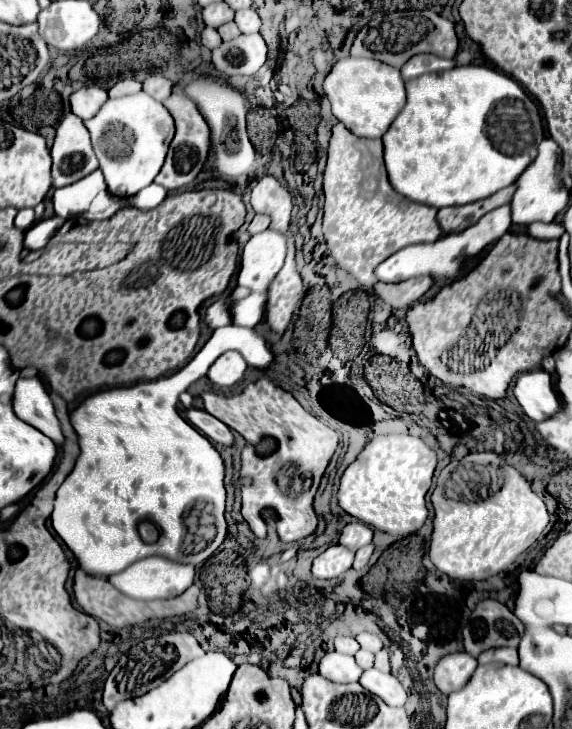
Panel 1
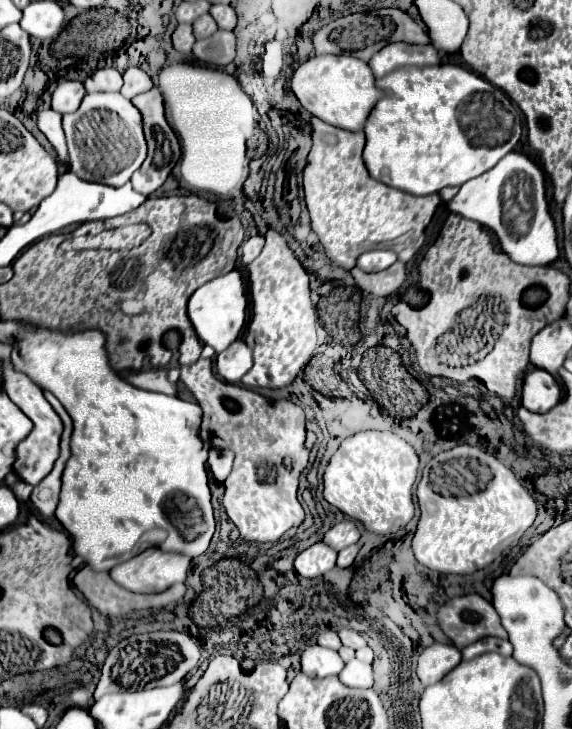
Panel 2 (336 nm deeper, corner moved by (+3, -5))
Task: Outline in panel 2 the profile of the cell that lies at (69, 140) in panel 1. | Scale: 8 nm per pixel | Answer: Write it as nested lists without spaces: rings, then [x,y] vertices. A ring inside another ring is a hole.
[[[55,110],[39,112],[39,130],[47,136],[47,140],[55,148],[57,160],[65,168],[69,168],[69,154],[67,154],[67,144],[65,144],[65,134],[61,128],[61,114]]]

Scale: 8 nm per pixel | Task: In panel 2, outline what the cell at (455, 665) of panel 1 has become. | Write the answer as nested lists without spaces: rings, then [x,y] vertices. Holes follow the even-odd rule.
[[[431,644],[425,648],[417,662],[417,676],[423,686],[431,686],[447,676],[461,662],[461,652],[453,644]]]

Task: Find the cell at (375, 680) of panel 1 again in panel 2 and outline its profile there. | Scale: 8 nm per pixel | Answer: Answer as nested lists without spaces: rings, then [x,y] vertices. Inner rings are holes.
[[[351,660],[339,674],[339,680],[349,688],[373,688],[373,668],[371,664]]]

